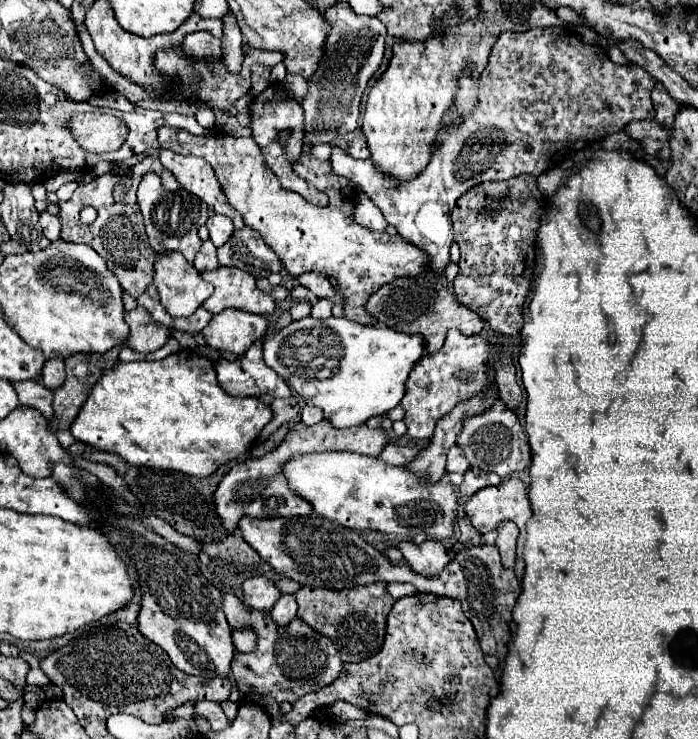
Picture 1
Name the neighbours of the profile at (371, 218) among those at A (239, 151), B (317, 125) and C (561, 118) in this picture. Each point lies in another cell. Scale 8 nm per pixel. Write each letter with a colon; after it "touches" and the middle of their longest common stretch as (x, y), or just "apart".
A: touches (368, 227)
B: apart
C: touches (376, 206)

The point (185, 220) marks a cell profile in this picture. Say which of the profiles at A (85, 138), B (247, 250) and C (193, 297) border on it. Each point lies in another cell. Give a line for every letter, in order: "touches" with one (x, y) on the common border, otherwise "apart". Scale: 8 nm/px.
A: apart
B: apart
C: touches (178, 252)

